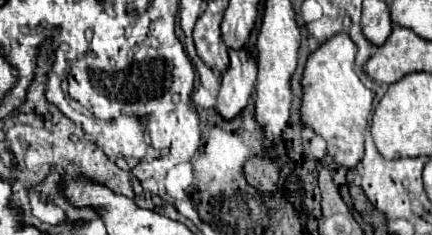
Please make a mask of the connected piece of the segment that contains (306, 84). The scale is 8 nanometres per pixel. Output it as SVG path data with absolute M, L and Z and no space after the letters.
M337 34L309 56L303 74L301 120L325 138L327 154L343 168L355 168L365 152L363 142L373 102L373 92L355 74L355 52L349 36Z

